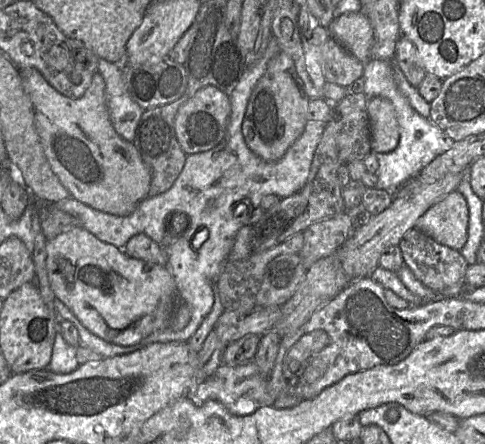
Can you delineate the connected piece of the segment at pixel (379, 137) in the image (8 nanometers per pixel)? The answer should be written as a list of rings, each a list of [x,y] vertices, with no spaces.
[[[384,97],[368,100],[368,116],[371,128],[371,148],[375,153],[393,151],[400,138],[396,111],[392,102]]]

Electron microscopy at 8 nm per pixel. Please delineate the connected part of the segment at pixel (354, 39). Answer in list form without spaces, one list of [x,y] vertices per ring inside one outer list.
[[[347,13],[335,18],[328,32],[363,64],[372,59],[373,30],[364,13]]]

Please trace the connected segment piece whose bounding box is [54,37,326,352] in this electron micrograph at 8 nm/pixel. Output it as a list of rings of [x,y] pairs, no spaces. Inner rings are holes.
[[[271,37],[263,56],[253,65],[246,67],[240,78],[240,81],[229,96],[231,104],[231,114],[227,126],[227,132],[223,141],[211,150],[187,155],[184,167],[180,175],[169,190],[153,197],[147,197],[128,216],[116,216],[101,212],[85,205],[84,203],[76,199],[73,199],[72,197],[54,203],[59,210],[76,217],[80,222],[80,227],[93,234],[99,240],[111,244],[118,249],[123,249],[129,239],[136,234],[147,235],[152,240],[164,247],[167,254],[169,269],[171,269],[171,266],[174,263],[177,263],[177,265],[181,267],[182,272],[186,273],[186,276],[189,275],[189,278],[192,278],[193,281],[196,282],[196,285],[200,288],[200,293],[202,287],[202,294],[204,294],[206,285],[209,302],[210,295],[212,295],[213,297],[212,304],[209,307],[209,310],[204,313],[204,315],[206,316],[201,317],[201,325],[199,326],[199,328],[187,341],[189,347],[196,352],[199,352],[201,350],[207,336],[214,329],[218,318],[225,311],[225,308],[221,303],[218,288],[216,288],[216,286],[212,287],[212,282],[216,278],[218,278],[220,273],[222,272],[222,269],[228,261],[229,254],[233,248],[235,237],[238,231],[244,226],[240,221],[240,218],[234,215],[235,206],[237,206],[237,204],[239,203],[243,203],[246,204],[247,209],[250,207],[250,205],[257,207],[261,199],[266,195],[275,194],[280,198],[284,198],[291,196],[301,190],[308,179],[314,154],[326,128],[325,123],[308,121],[300,137],[288,148],[283,157],[276,161],[266,161],[260,158],[247,146],[242,133],[242,124],[250,96],[257,81],[265,73],[269,61],[279,52],[280,49],[277,41],[274,39],[274,37]],[[174,214],[182,215],[179,220],[182,219],[184,221],[184,219],[186,218],[186,225],[178,224],[177,222],[172,223],[173,221],[176,221],[174,219],[169,222],[169,215]],[[170,223],[172,223],[172,226],[176,228],[176,230],[180,230],[180,235],[172,235],[167,232]],[[203,229],[206,229],[208,231],[208,236],[198,248],[194,248],[192,246],[192,240],[196,233],[201,232]]]

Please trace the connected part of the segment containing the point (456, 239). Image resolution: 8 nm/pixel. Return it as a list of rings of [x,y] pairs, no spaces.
[[[454,190],[419,217],[415,228],[441,244],[461,250],[468,239],[468,224],[468,203],[458,190]]]

